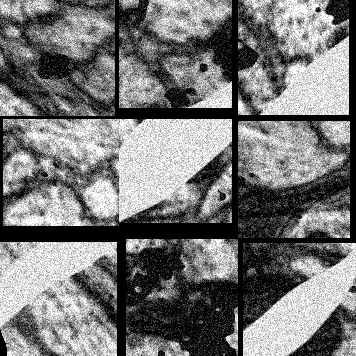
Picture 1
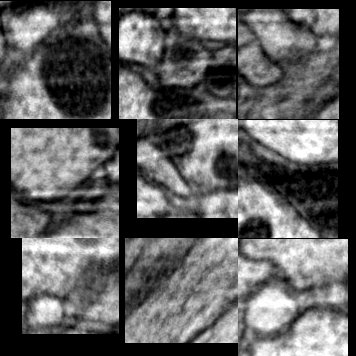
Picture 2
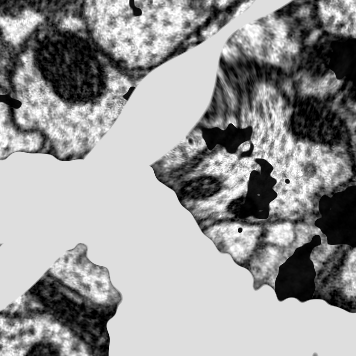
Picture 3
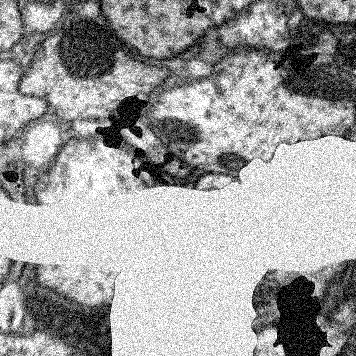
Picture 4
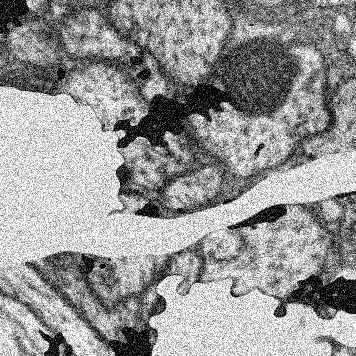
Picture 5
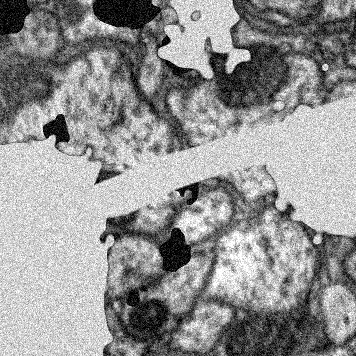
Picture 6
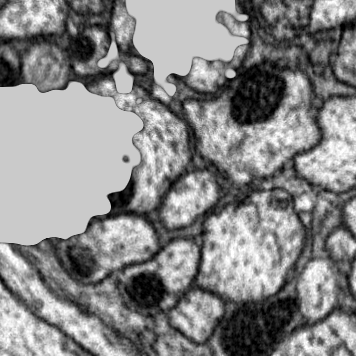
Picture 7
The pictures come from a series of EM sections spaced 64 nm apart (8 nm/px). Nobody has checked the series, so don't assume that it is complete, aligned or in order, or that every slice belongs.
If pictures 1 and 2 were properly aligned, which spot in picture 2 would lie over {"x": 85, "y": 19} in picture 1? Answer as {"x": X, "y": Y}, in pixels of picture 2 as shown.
{"x": 267, "y": 16}

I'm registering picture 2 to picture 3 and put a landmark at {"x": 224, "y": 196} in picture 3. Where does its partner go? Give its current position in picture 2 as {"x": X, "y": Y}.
{"x": 204, "y": 152}

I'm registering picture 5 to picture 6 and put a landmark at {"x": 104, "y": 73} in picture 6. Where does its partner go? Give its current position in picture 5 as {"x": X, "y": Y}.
{"x": 104, "y": 85}

